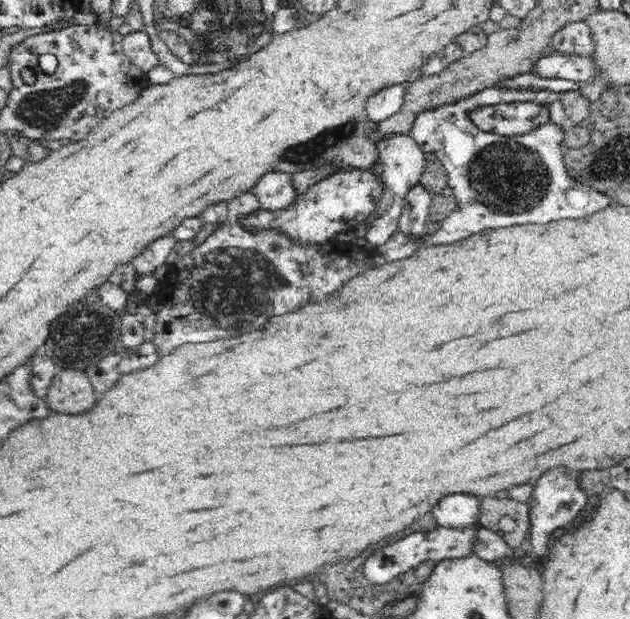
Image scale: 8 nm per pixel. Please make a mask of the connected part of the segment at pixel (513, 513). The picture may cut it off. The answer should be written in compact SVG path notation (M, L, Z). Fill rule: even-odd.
M509 497L491 498L491 500L485 500L485 498L482 498L480 521L485 529L492 530L493 532L499 533L503 536L511 551L514 548L521 546L521 542L527 538L529 528L528 504L523 502L515 502Z

